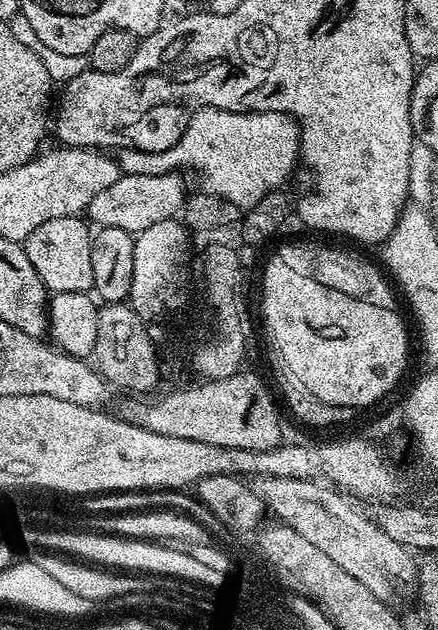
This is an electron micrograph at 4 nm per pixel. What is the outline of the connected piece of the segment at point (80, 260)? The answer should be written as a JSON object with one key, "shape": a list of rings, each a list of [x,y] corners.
{"shape":[[[59,216],[59,220],[47,220],[47,224],[39,224],[31,236],[23,243],[27,252],[27,260],[31,260],[31,268],[43,280],[46,291],[89,292],[93,290],[91,276],[91,244],[93,234],[91,226],[81,216]]]}

